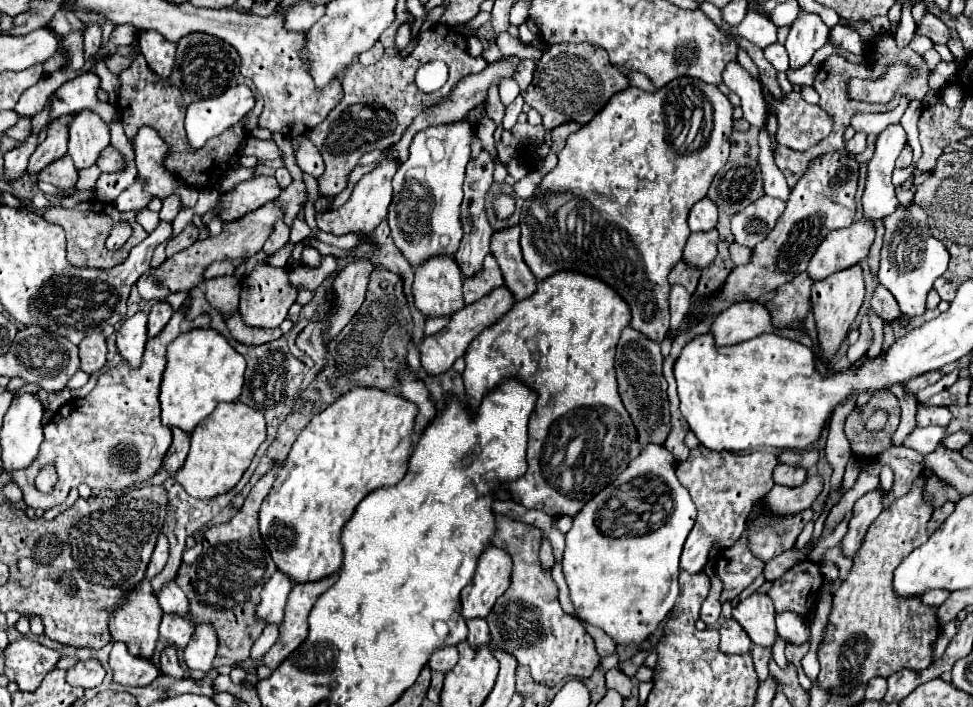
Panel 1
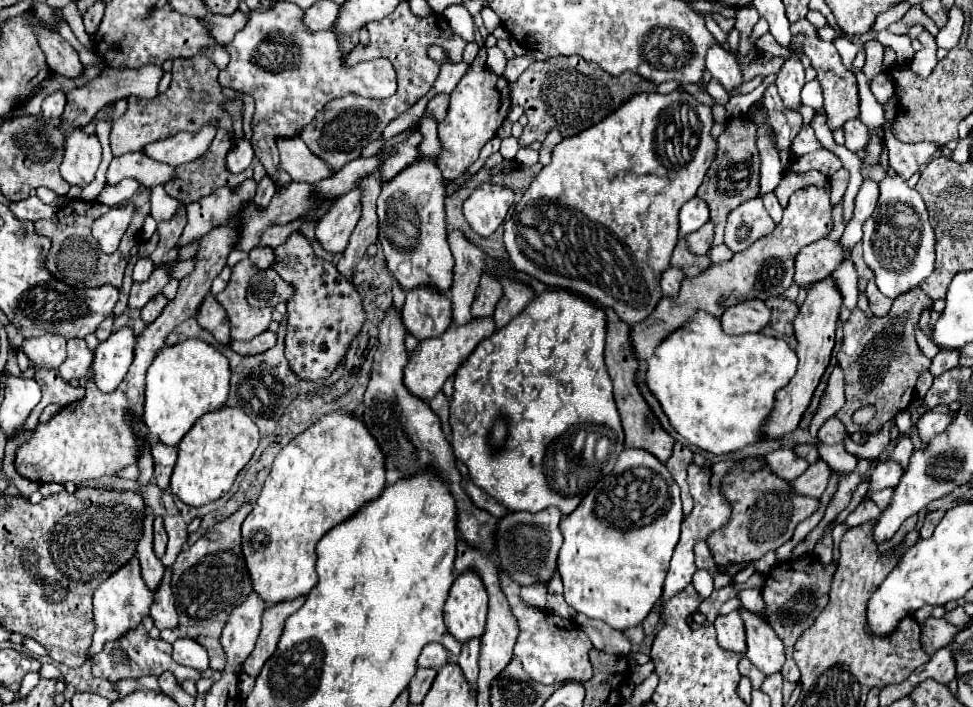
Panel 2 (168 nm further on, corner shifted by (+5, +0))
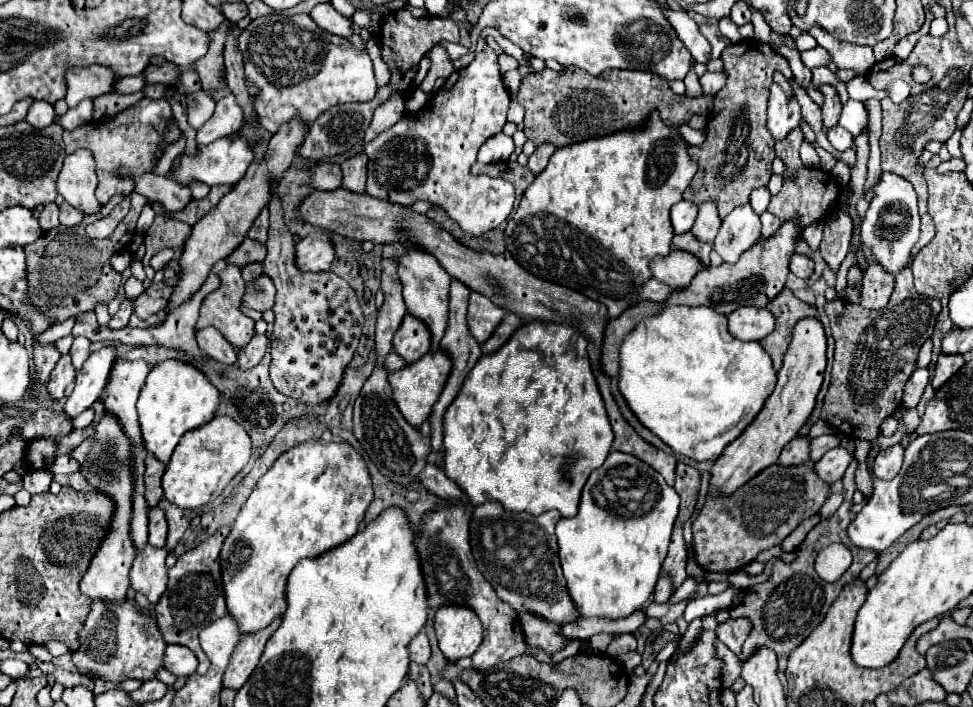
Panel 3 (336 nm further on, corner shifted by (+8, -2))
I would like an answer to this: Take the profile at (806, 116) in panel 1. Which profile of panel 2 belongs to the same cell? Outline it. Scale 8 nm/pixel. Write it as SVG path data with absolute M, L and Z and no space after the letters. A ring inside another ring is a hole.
M803 127L801 133L793 141L793 155L805 155L822 148L821 143L817 141L815 131L811 127Z

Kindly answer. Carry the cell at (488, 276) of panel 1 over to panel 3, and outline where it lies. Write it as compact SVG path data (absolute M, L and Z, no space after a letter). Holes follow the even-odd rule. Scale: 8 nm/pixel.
M472 291L470 293L470 311L468 311L468 329L470 333L478 339L478 343L484 343L492 331L496 329L496 325L500 323L500 319L504 317L506 311L498 309L490 299L486 299L484 295Z

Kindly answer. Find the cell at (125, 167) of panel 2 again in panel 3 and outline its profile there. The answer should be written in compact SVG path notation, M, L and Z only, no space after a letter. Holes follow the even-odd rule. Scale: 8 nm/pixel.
M156 173L134 175L134 187L148 201L160 201L168 213L184 209L184 205L192 199L190 187L178 183L168 175L156 175Z

